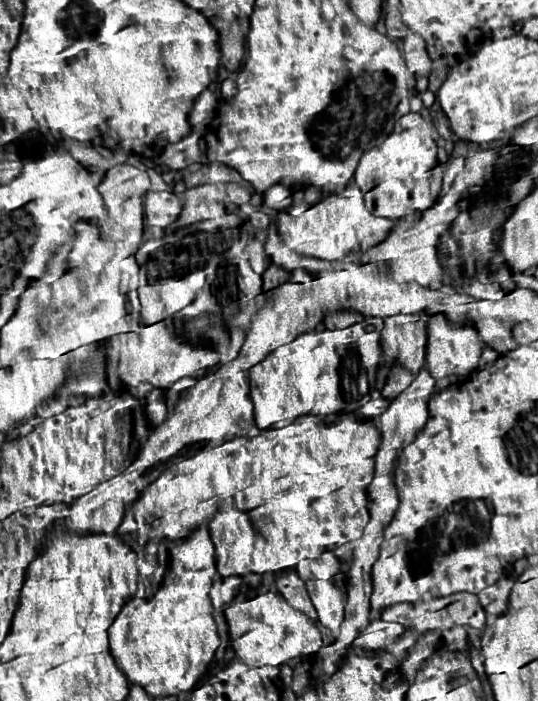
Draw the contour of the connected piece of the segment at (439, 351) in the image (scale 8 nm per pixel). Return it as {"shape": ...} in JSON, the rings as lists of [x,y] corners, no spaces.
{"shape":[[[436,314],[428,322],[428,352],[454,366],[472,368],[480,358],[482,340],[472,326],[456,328],[442,314]]]}

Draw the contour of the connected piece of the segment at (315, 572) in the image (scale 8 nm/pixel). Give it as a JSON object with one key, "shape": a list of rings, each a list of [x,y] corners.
{"shape":[[[324,550],[318,558],[310,558],[310,560],[302,560],[296,566],[296,572],[304,578],[304,580],[316,580],[316,578],[324,578],[330,580],[336,574],[342,572],[342,562],[338,556],[334,556],[332,550]]]}

